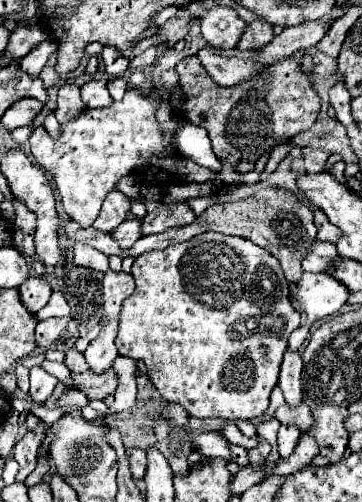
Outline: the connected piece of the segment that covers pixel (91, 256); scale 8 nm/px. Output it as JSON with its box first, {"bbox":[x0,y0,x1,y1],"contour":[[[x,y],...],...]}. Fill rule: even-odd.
{"bbox":[74,244,108,272],"contour":[[[76,244],[74,246],[74,264],[106,272],[108,270],[108,256],[86,246],[86,244]]]}

